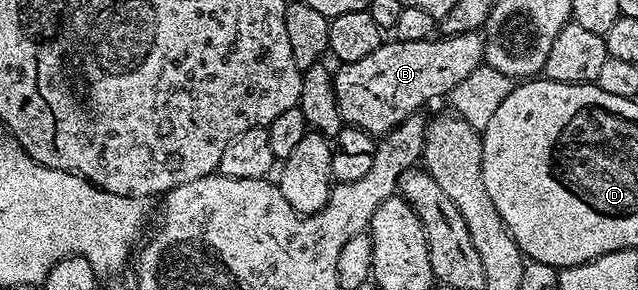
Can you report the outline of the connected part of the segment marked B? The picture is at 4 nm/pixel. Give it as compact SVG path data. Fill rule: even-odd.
M479 32L462 33L453 37L433 36L426 41L385 40L366 59L346 61L335 70L332 90L338 103L340 118L353 129L361 129L373 135L389 133L396 129L410 115L421 112L427 101L435 97L447 98L470 71L477 69L484 61L484 39Z

